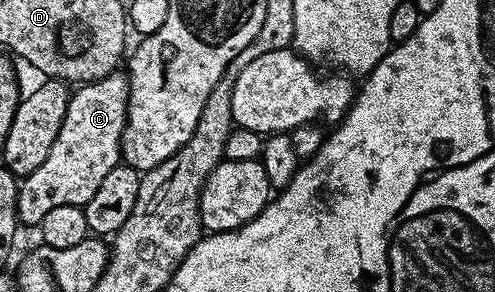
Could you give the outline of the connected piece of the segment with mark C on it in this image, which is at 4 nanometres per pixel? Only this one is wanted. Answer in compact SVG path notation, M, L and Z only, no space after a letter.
M114 72L94 82L80 85L70 97L67 116L51 153L31 176L20 179L21 197L17 203L17 216L33 228L40 227L43 216L63 204L84 208L87 200L95 196L99 183L111 168L122 161L121 137L129 115L129 79L124 73Z

